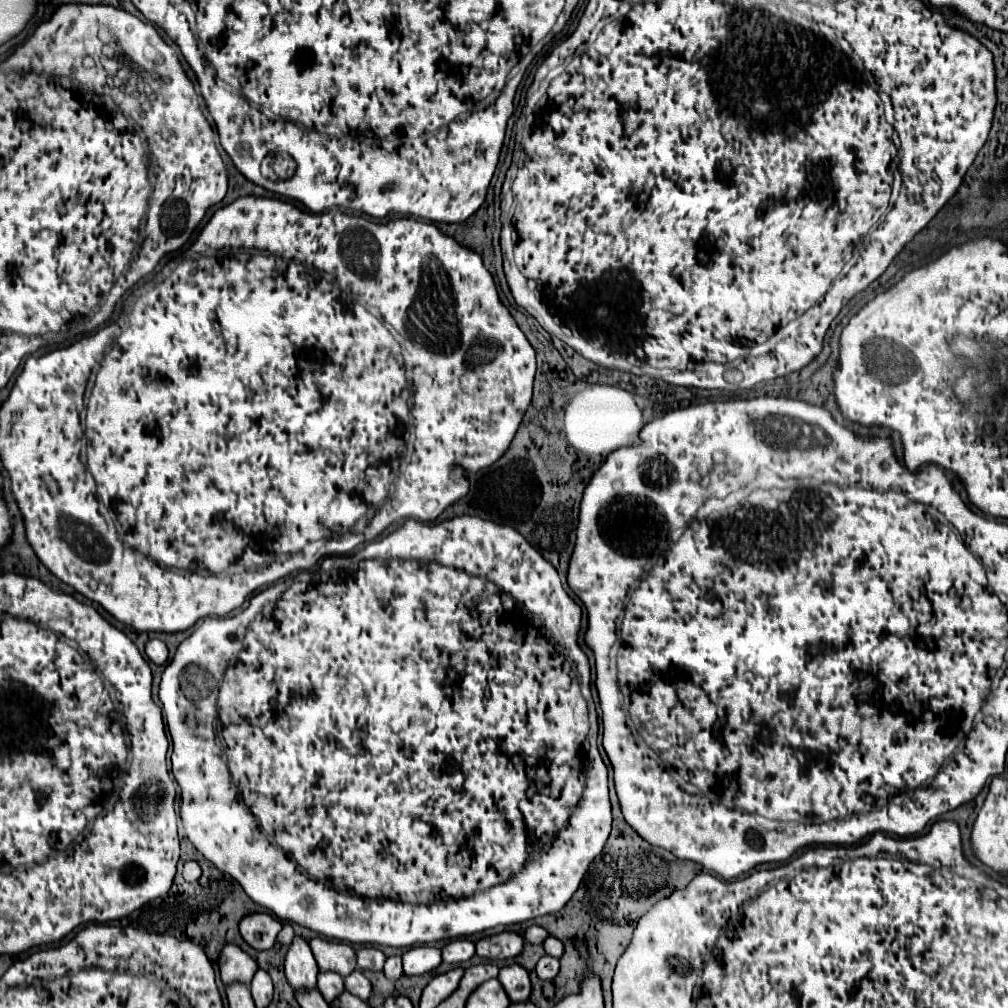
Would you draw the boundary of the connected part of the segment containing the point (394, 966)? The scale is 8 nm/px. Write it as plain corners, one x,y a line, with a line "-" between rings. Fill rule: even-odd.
390,956
390,958
386,958
384,974
386,974
386,978
390,978
390,980
398,980
398,978
402,976
402,958
400,958
400,956

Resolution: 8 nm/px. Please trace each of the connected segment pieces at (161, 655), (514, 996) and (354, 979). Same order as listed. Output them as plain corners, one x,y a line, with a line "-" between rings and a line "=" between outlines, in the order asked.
150,640
146,644
146,656
154,662
154,664
164,664
168,660
168,648
164,642
160,640
=
510,964
500,968
498,980
502,982
508,998
512,1002
526,1002
530,996
530,976
520,964
=
354,970
350,976
346,976
346,978
344,978
344,986
346,986
346,990
348,990
350,994
354,994
354,996
358,996
358,998
362,998
362,1000
368,1000
368,998
370,998
372,986
370,986
368,978
366,978
360,970

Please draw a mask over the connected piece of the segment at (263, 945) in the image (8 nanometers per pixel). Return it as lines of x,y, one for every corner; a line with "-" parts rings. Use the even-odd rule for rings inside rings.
266,912
246,914
240,922
242,938
256,950
272,948
280,930
282,930
282,922
278,922

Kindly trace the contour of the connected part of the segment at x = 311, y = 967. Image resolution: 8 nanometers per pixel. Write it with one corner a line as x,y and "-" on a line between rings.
294,936
292,944
288,948
284,972
286,972
286,978
292,988
300,988
300,986
314,988
316,986
316,976
320,970
316,968
312,950
302,936

